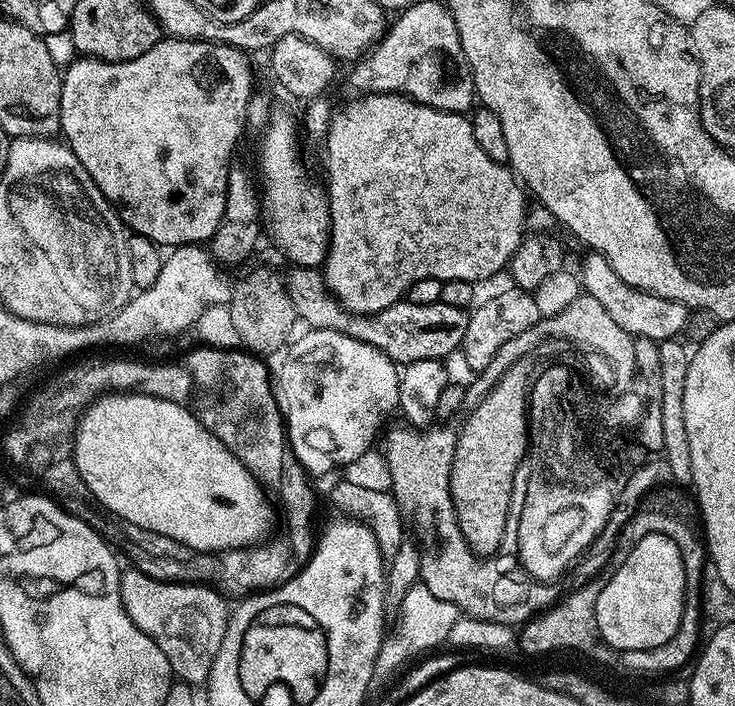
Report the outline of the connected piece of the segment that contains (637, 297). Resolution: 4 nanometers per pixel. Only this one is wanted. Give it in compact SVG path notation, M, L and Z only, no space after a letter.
M598 252L588 254L584 260L584 274L582 273L582 288L587 295L598 298L602 302L602 310L614 318L622 330L626 330L633 338L645 336L648 340L663 342L679 337L680 327L690 316L689 309L671 300L663 300L661 296L654 296L650 292L641 292L639 288L632 288L620 280L620 276L610 266L605 256Z

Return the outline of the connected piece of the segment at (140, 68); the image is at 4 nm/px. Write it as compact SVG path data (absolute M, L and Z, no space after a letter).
M161 38L154 47L133 60L111 64L108 60L76 58L62 72L62 94L60 95L60 132L72 153L94 178L102 194L118 209L121 220L135 235L145 236L161 246L183 246L211 241L216 228L224 219L224 203L228 201L228 173L233 163L232 151L248 124L248 102L252 97L252 64L241 49L231 44L210 40L177 40Z

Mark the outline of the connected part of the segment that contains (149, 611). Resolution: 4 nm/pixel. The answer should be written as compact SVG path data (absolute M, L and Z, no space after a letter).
M125 567L120 574L120 597L126 614L166 654L172 667L173 677L179 678L189 686L201 686L209 683L212 674L212 663L222 646L222 638L226 638L226 626L230 615L229 605L221 593L191 582L169 582L164 578L157 578L147 572L141 572L139 567Z

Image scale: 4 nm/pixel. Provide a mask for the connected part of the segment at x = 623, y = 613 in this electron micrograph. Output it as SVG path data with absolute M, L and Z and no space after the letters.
M664 532L651 533L641 538L634 546L633 552L612 573L614 574L608 581L603 581L601 590L597 594L596 620L601 641L621 654L628 650L650 650L674 638L680 619L684 616L686 586L684 555L680 552L675 539L671 535L668 537Z

